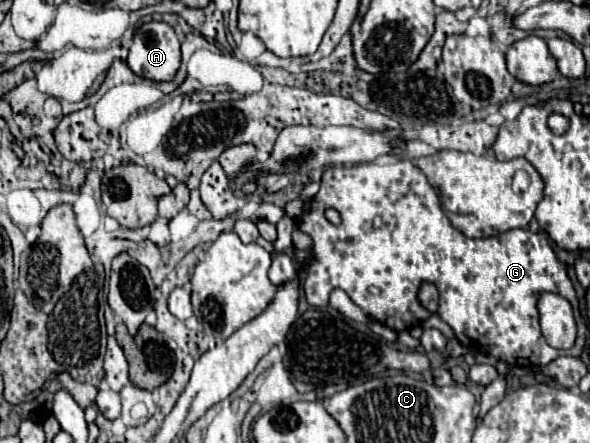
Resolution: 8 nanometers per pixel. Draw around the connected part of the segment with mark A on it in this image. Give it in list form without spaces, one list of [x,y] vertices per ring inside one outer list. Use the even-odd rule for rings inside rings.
[[[150,21],[136,29],[128,67],[152,81],[170,81],[180,67],[180,41],[168,23]]]

